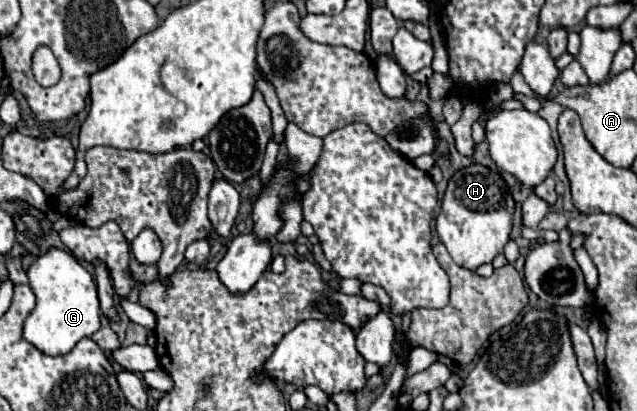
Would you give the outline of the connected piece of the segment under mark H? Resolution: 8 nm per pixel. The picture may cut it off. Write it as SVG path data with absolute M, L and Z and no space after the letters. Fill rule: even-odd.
M472 164L450 178L440 214L436 216L436 232L458 266L476 270L480 264L492 262L494 256L502 252L510 238L512 214L514 198L500 174L490 172L486 166Z

